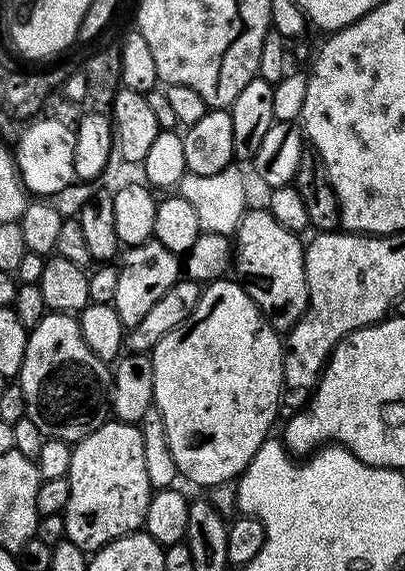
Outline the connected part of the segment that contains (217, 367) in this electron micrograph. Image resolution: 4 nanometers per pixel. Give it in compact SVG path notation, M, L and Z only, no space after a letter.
M235 279L213 280L201 291L198 306L150 353L154 366L154 407L166 422L166 442L174 454L177 473L206 490L235 481L254 458L258 446L269 439L276 411L282 408L284 349L281 333L268 325L267 318Z

